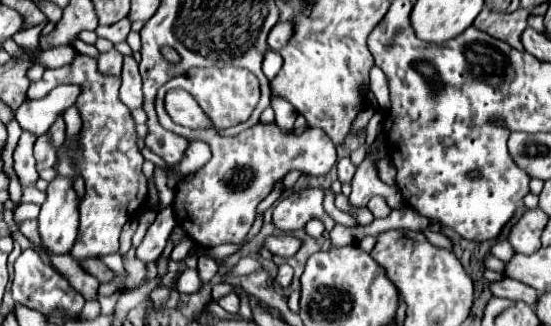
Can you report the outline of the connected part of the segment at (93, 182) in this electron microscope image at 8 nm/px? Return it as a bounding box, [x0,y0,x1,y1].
[27,55,146,259]

